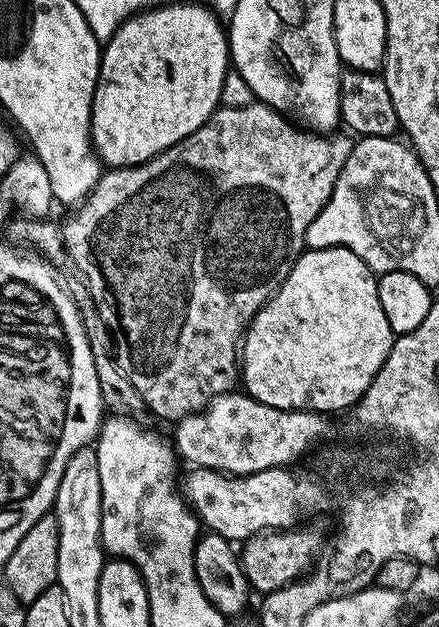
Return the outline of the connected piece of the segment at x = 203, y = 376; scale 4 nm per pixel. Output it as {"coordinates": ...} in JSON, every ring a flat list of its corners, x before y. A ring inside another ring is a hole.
{"coordinates":[[256,100,243,108,221,106,213,111,213,115,203,125,195,128,191,136,179,140,151,160,128,168,106,169,95,184,92,194,63,222,61,238,65,241,69,259,83,272,83,280,91,292,91,300,95,300,95,308,99,308,99,316,103,316,103,324,109,329,117,367,127,376,127,380,131,380,131,384,135,384,148,413,170,418,170,423,176,424,182,418,204,410,212,398,228,394,236,387,233,385,238,385,239,347,243,335,249,329,253,317,265,307,267,300,280,288,283,280,287,280,291,268,306,249,307,228,327,204,335,188,335,180,339,180,339,172,343,172,343,164,347,164,347,156,351,156,354,139,348,133,341,133,324,134,302,128,286,118,280,110,272,110,264,102]]}

